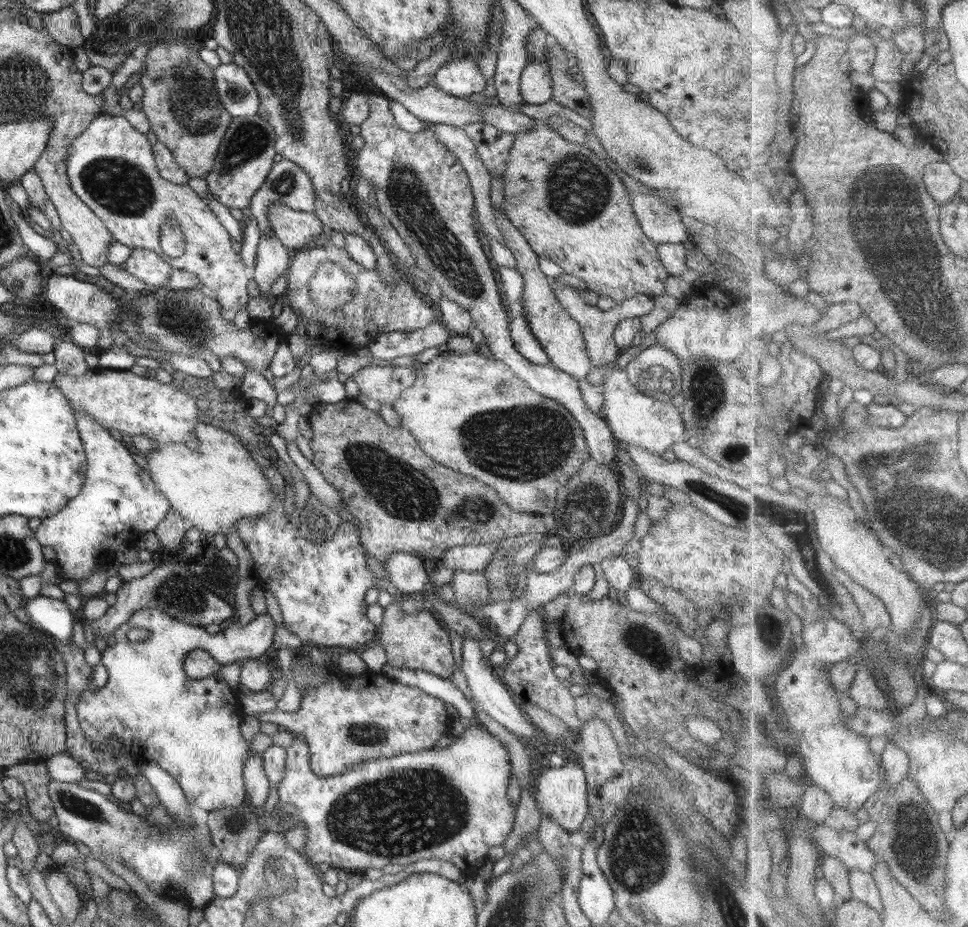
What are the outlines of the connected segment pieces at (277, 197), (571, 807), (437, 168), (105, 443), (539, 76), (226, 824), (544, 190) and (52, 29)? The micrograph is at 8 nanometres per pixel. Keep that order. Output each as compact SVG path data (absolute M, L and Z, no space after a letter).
M280 160L276 162L268 173L266 182L260 186L260 190L250 198L247 214L253 214L257 220L257 224L261 232L273 231L268 222L268 208L272 204L284 204L300 212L315 212L315 202L317 195L315 194L314 186L308 172L304 172L298 164L288 160Z
M566 761L562 767L540 770L535 779L534 797L540 816L552 817L554 822L571 833L581 830L580 826L589 812L587 780L581 763Z
M368 94L368 104L370 110L368 118L360 125L360 136L364 138L364 146L358 152L356 170L358 170L360 177L366 178L370 182L370 186L376 194L380 212L392 223L392 226L408 245L412 257L416 259L415 265L420 270L427 272L428 276L431 276L438 283L442 289L442 297L460 304L470 313L472 322L478 330L482 331L485 338L483 342L490 348L495 359L506 363L516 373L516 376L529 384L532 390L564 405L570 411L570 414L581 425L590 457L598 463L608 465L608 467L618 471L617 449L619 443L615 440L610 426L606 424L602 415L592 412L584 402L578 379L558 370L552 364L535 365L526 360L514 347L514 341L510 336L508 310L502 304L498 280L494 276L494 270L490 267L492 259L487 251L483 232L477 224L471 180L464 167L461 166L455 154L436 137L436 131L432 125L425 124L421 131L410 133L397 124L397 119L390 111L390 99L385 95Z
M78 411L78 413L75 413L75 416L78 432L86 453L87 470L85 472L83 488L81 489L80 494L78 494L78 496L76 496L73 500L70 500L68 504L66 504L66 507L61 509L60 512L57 512L55 516L50 516L48 519L42 519L42 524L40 524L40 527L36 530L35 538L39 541L41 546L50 546L50 548L54 549L57 560L54 560L53 563L58 567L63 580L73 580L77 584L80 584L82 578L92 572L96 566L109 564L109 561L114 559L118 547L122 547L124 545L126 545L126 547L139 546L146 533L153 532L158 527L158 524L160 524L160 522L162 522L162 520L164 520L164 518L168 515L168 512L171 511L171 505L163 494L160 493L160 490L156 488L156 485L154 484L147 469L144 467L141 468L134 461L134 458L132 457L132 450L128 445L115 440L108 429L104 429L100 423L97 423L96 420L92 419L92 416L86 415L84 411Z
M549 52L540 61L534 61L530 56L528 65L524 66L519 81L522 101L528 104L546 104L553 100L553 83L550 75Z
M247 800L236 807L224 807L210 812L207 827L211 834L211 842L220 851L219 860L237 867L243 865L248 860L252 850L256 848L256 844L260 842L260 838L265 834L264 820L262 810L252 807L252 803Z
M534 119L536 125L516 136L505 161L504 202L508 218L532 247L544 258L562 266L566 274L584 280L588 291L612 298L616 305L635 294L662 296L667 294L664 281L669 274L658 256L657 244L644 235L640 221L632 208L632 197L619 177L619 172L607 161L600 160L583 143L566 141L546 120Z
M66 6L58 12L38 14L42 19L44 31L48 32L57 44L68 46L72 50L77 47L87 47L79 18L72 6Z

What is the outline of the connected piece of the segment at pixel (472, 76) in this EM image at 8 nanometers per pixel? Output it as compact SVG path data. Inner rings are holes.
M453 58L440 66L432 82L436 82L445 94L462 98L473 94L482 95L487 84L473 58Z

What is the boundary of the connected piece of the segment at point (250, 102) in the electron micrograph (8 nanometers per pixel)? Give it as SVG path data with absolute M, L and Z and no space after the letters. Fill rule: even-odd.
M235 63L213 67L213 78L224 108L233 116L254 116L259 95L244 68Z

